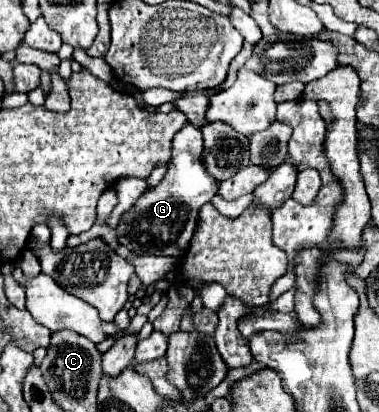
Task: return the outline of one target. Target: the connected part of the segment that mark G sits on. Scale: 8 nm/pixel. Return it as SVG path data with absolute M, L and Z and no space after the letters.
M186 124L176 132L172 140L172 164L162 182L144 192L144 198L120 218L116 236L122 246L134 254L156 254L156 256L184 256L190 238L196 230L198 210L212 200L218 192L218 182L208 174L202 162L202 132L200 128Z

